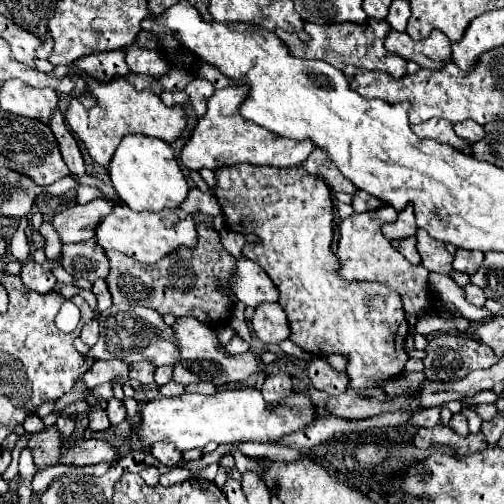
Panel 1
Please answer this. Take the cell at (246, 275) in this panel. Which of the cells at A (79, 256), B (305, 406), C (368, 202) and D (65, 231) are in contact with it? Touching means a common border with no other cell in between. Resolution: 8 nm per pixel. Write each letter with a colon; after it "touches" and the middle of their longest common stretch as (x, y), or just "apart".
A: apart
B: apart
C: apart
D: apart

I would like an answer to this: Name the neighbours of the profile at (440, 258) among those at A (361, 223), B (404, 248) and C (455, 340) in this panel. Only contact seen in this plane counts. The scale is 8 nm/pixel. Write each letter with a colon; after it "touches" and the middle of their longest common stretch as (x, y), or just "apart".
A: touches (425, 267)
B: touches (417, 250)
C: apart

